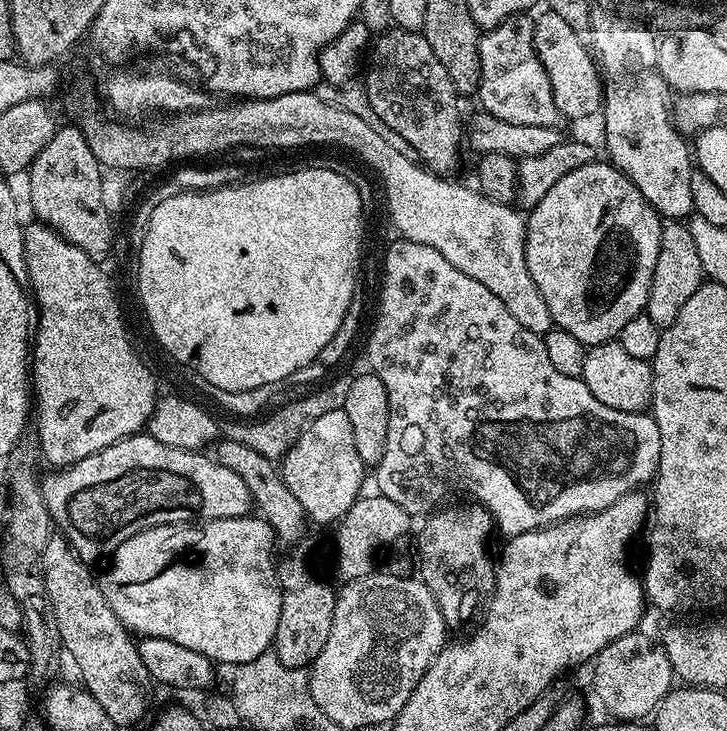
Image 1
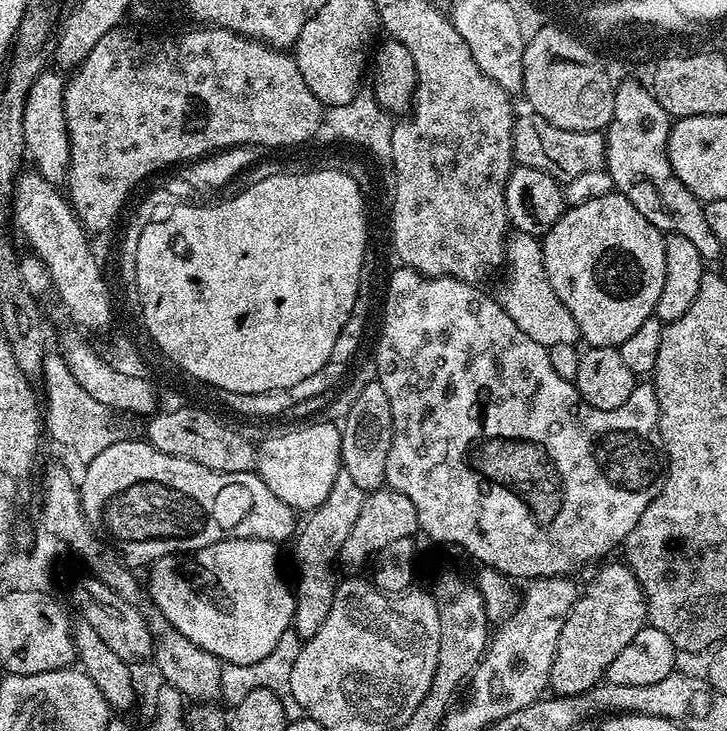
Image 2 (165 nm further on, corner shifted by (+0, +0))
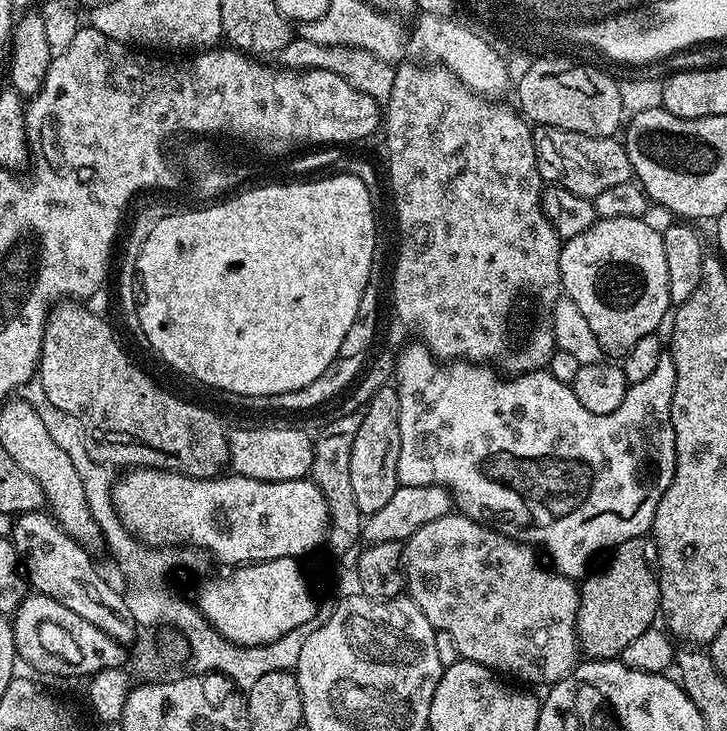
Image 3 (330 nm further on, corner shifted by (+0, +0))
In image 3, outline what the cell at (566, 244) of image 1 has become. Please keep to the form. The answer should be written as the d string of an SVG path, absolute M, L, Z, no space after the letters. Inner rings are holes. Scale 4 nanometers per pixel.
M638 217L596 219L582 234L563 241L560 250L560 287L563 295L582 310L594 338L609 357L623 358L642 338L653 335L656 327L670 312L670 282L666 275L666 250L662 246L662 232Z

